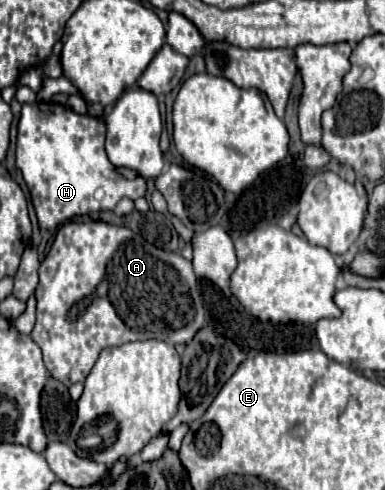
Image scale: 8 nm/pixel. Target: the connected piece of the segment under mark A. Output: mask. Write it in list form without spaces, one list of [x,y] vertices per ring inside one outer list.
[[[67,221],[61,225],[61,229],[55,235],[55,241],[47,253],[47,257],[41,263],[39,269],[39,287],[35,291],[35,299],[37,299],[37,323],[35,329],[31,333],[31,339],[41,347],[43,351],[43,363],[47,367],[47,371],[51,373],[51,377],[57,377],[63,385],[71,385],[77,381],[85,381],[85,377],[89,375],[89,371],[93,369],[101,349],[111,347],[111,345],[123,345],[129,341],[145,341],[145,339],[161,339],[169,345],[175,343],[187,343],[193,339],[193,333],[197,333],[197,329],[203,327],[203,317],[205,317],[205,309],[203,309],[203,301],[199,295],[199,285],[197,285],[197,277],[193,273],[193,265],[191,261],[187,261],[181,253],[173,253],[173,251],[165,251],[159,249],[151,243],[147,243],[141,235],[133,233],[127,227],[121,225],[111,225],[105,221]]]

